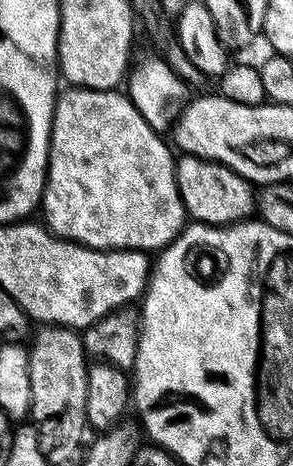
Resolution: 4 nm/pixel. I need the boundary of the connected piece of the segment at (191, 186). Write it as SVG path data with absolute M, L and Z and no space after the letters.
M182 154L177 157L174 173L182 204L191 221L215 226L229 226L253 217L256 212L256 192L249 180L215 160Z

